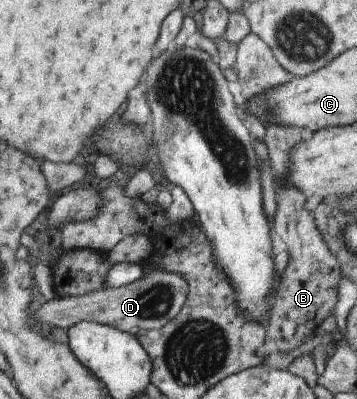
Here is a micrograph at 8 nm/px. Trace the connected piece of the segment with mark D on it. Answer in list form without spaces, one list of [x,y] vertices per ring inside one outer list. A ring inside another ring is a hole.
[[[164,270],[150,271],[132,284],[108,287],[76,298],[55,297],[44,301],[31,316],[31,323],[33,327],[40,327],[44,323],[69,329],[78,322],[102,322],[138,336],[141,330],[161,329],[172,322],[184,308],[189,292],[188,280],[180,274]]]

